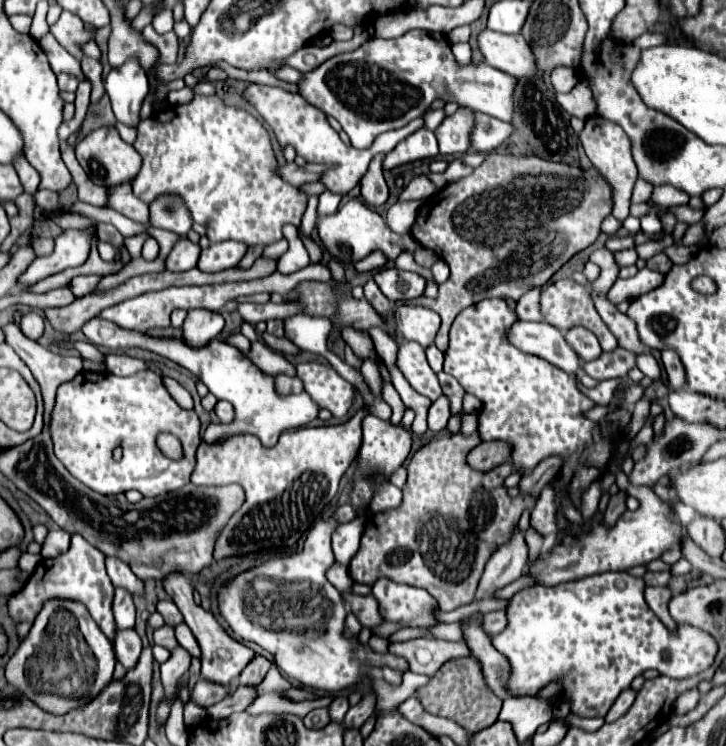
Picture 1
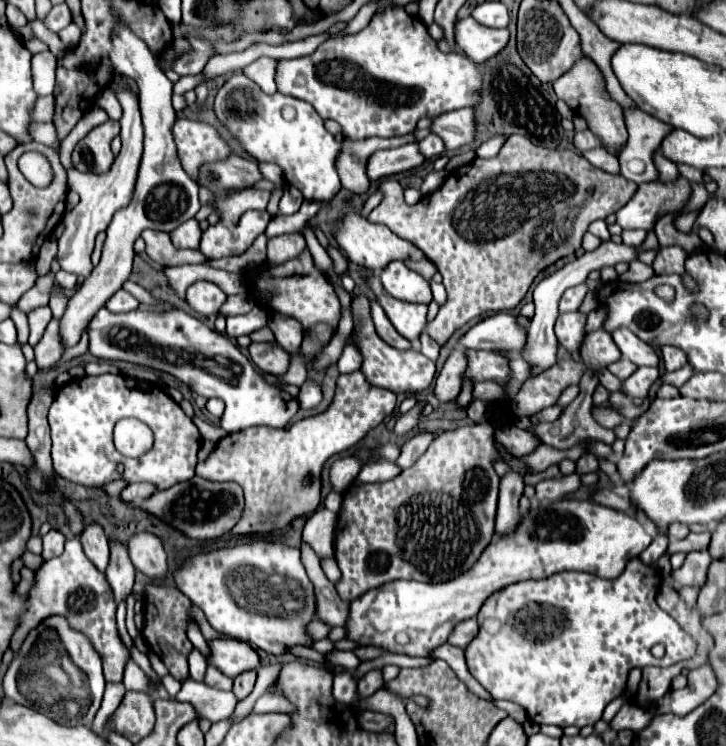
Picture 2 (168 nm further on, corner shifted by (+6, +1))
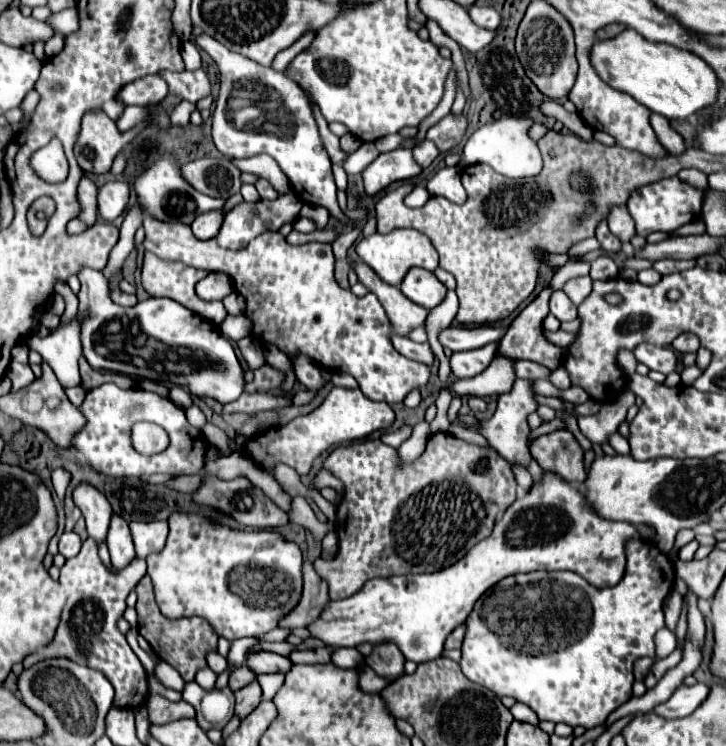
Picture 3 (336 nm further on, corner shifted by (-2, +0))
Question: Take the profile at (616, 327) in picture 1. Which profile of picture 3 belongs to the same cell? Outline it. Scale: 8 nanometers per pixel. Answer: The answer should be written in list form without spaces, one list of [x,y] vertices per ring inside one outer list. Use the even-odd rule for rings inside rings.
[[[639,345],[635,351],[635,359],[643,365],[647,365],[653,371],[659,371],[663,375],[669,375],[677,369],[677,355],[673,353],[673,349],[663,349],[657,345]]]

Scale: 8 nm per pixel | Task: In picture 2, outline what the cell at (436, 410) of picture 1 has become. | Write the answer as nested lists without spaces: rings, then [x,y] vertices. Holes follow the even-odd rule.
[[[453,350],[451,356],[447,358],[441,374],[435,380],[435,388],[433,394],[441,404],[453,402],[459,392],[461,392],[461,376],[467,368],[467,358],[463,356],[461,350]]]

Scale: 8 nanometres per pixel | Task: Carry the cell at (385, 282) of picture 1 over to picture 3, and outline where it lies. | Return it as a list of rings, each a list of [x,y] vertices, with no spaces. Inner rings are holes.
[[[421,267],[409,269],[409,273],[405,275],[399,289],[403,291],[405,297],[409,297],[413,303],[425,307],[427,311],[435,309],[447,295],[447,287],[435,277],[435,273],[421,269]]]

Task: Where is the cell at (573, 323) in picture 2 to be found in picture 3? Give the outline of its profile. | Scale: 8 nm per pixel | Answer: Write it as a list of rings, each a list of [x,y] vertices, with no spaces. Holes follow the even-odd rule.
[[[553,291],[549,307],[551,307],[551,313],[559,321],[573,321],[573,319],[577,319],[577,307],[569,301],[569,297],[563,291]]]

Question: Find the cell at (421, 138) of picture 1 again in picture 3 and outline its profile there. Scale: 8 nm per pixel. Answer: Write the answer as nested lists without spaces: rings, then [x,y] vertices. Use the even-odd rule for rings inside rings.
[[[395,149],[389,153],[381,153],[365,171],[365,195],[373,197],[385,187],[389,187],[395,181],[411,179],[421,173],[421,167],[415,163],[411,151],[407,149]]]

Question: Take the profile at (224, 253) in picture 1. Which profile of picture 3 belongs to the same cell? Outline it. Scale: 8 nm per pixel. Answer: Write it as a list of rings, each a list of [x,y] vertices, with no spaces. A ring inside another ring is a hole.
[[[285,193],[281,197],[277,197],[275,201],[255,201],[255,203],[239,203],[235,205],[227,215],[225,215],[225,221],[223,221],[223,227],[217,235],[217,241],[221,247],[225,249],[241,249],[245,247],[251,239],[255,239],[257,235],[265,233],[265,231],[277,231],[283,223],[291,223],[295,221],[295,217],[299,215],[299,209],[301,209],[301,201],[299,197],[295,197],[295,193]]]

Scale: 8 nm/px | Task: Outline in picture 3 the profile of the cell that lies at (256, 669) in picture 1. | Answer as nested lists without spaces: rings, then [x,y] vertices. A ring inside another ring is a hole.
[[[257,681],[249,683],[247,687],[235,691],[235,717],[245,719],[261,701],[261,687]]]

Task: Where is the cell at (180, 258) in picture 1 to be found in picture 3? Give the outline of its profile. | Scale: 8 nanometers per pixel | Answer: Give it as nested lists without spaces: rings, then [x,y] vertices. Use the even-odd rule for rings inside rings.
[[[221,209],[211,211],[211,213],[201,213],[199,217],[195,217],[195,221],[191,223],[191,229],[193,229],[195,237],[199,237],[199,239],[215,237],[221,229],[223,217],[225,217],[225,213]]]

